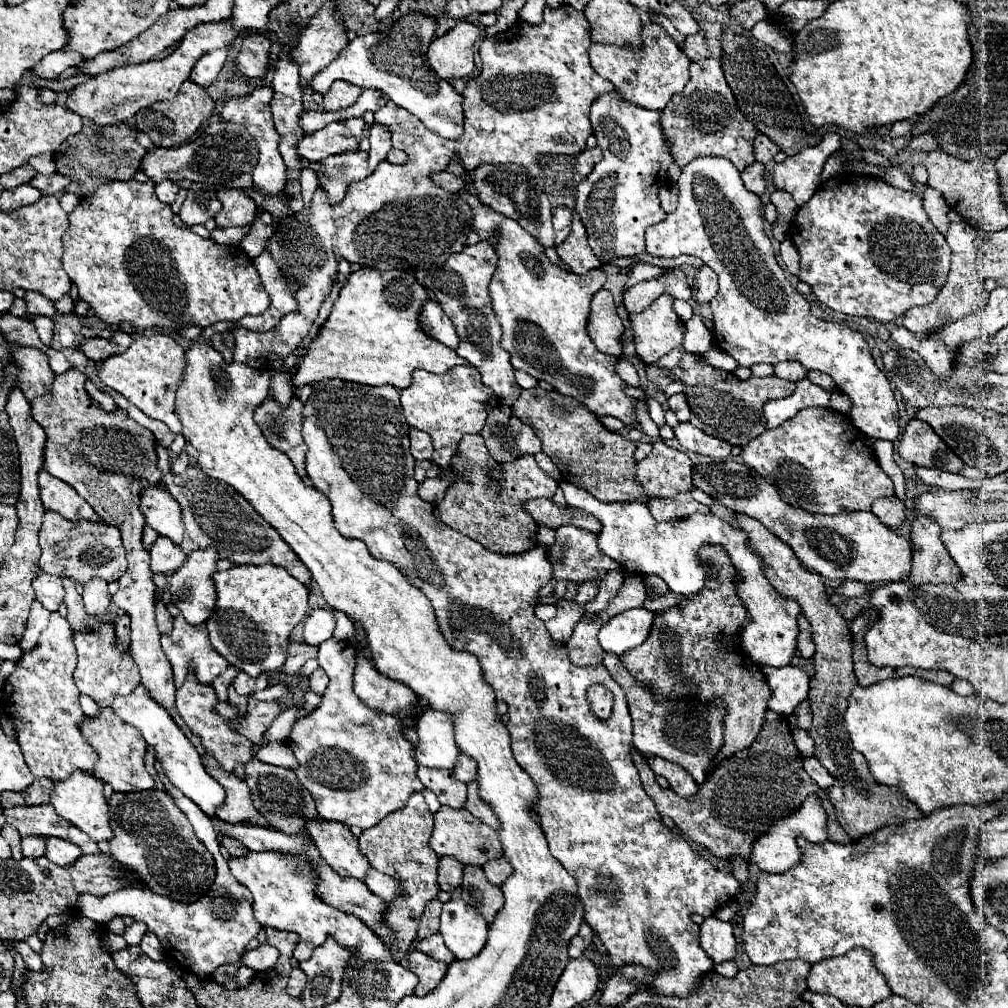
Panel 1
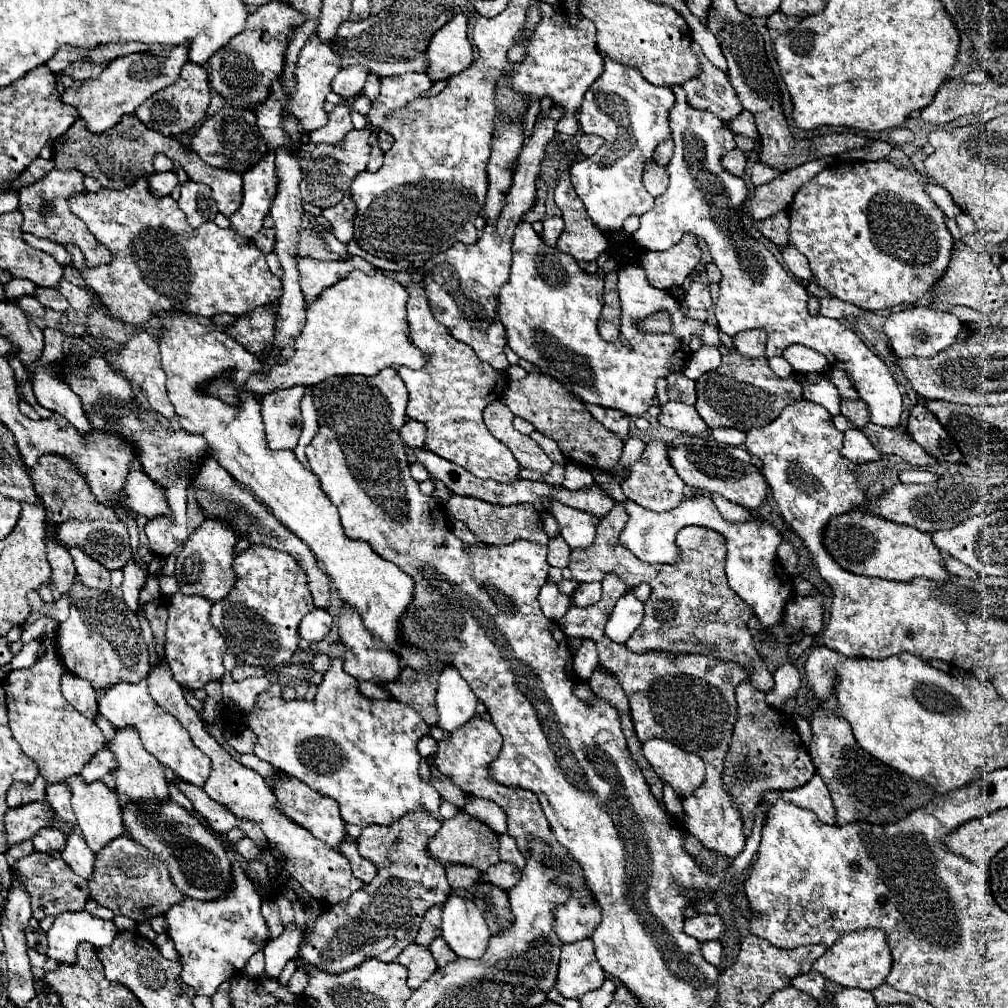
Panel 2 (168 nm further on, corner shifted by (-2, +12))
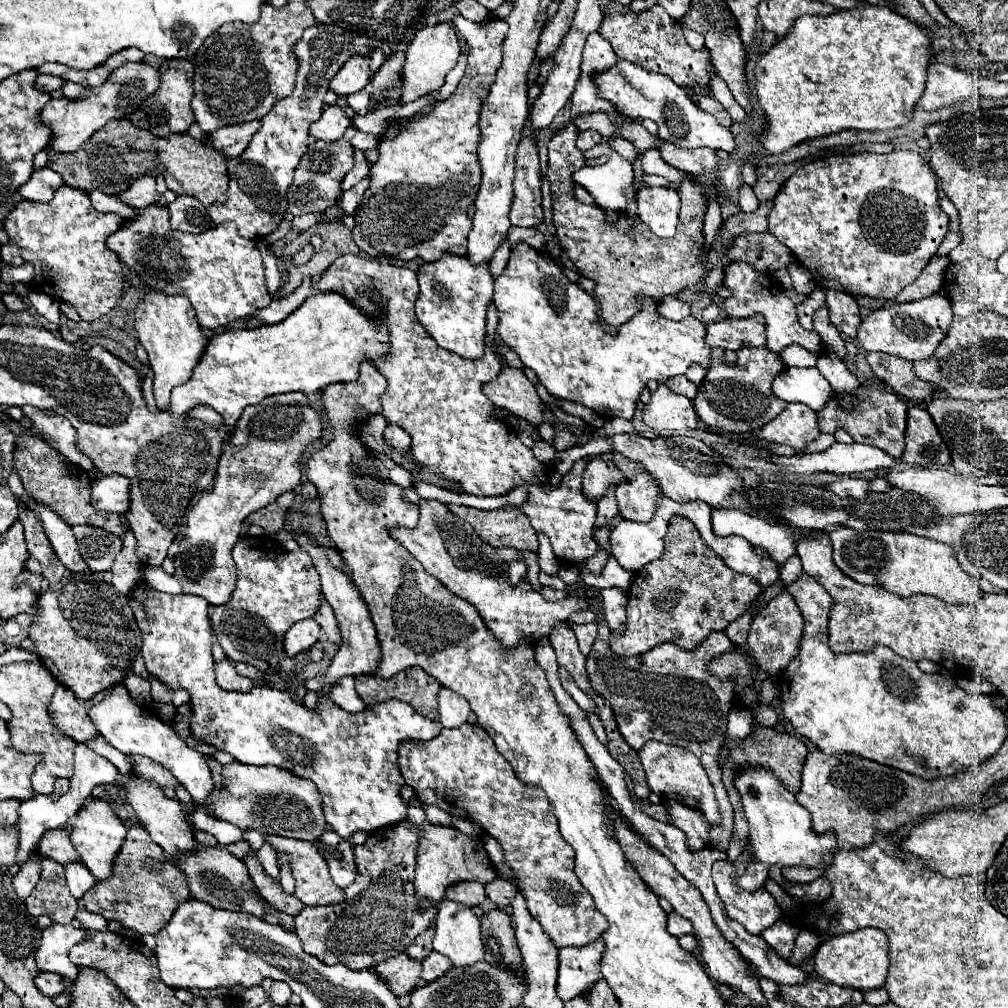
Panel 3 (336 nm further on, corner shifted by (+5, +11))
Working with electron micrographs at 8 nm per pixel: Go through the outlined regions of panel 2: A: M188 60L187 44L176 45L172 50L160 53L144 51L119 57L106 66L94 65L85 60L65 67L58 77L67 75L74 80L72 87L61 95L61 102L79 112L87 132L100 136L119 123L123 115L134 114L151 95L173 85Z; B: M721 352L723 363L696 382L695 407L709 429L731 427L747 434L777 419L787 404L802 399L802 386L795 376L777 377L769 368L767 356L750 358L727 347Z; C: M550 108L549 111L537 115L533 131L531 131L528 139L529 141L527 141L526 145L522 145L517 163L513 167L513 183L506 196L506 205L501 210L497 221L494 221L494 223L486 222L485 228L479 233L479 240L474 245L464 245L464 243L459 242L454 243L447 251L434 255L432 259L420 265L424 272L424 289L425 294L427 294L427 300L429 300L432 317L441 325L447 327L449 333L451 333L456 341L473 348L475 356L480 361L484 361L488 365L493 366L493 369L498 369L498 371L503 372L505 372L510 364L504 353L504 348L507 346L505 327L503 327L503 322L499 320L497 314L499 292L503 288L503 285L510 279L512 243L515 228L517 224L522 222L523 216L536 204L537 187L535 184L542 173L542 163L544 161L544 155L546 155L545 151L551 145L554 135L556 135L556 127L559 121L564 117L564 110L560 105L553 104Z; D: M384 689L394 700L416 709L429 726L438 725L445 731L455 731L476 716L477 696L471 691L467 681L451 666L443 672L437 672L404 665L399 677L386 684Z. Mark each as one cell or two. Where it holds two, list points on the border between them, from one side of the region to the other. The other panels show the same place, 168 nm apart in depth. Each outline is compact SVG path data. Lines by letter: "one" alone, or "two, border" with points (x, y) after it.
A: two, border (104, 66), (95, 78), (74, 81)
B: one
C: one
D: two, border (440, 672), (435, 694), (438, 724)

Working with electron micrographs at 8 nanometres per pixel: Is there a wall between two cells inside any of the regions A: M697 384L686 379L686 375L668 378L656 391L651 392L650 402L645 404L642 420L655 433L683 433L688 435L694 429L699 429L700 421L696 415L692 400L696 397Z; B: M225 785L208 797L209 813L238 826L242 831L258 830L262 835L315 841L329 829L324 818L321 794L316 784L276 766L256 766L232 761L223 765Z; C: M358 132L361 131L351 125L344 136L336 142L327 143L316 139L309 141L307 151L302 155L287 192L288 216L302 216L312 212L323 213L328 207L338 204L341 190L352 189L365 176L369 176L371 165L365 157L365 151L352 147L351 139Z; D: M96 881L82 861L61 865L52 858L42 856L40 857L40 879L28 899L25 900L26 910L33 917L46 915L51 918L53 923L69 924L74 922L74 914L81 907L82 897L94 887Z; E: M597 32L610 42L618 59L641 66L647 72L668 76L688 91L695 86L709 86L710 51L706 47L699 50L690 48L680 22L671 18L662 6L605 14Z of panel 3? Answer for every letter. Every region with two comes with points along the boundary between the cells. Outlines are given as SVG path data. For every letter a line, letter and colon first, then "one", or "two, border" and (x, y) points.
A: two, border (663, 384), (670, 390), (684, 395), (690, 401)
B: one
C: two, border (355, 149), (352, 154), (354, 159), (353, 165), (341, 181), (343, 188)
D: two, border (63, 865), (67, 887), (80, 901)
E: one

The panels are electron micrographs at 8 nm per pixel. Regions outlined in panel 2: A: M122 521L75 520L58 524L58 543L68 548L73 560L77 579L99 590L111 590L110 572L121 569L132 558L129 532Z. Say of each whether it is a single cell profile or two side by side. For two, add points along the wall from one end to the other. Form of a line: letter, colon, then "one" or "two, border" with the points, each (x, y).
A: two, border (68, 548), (71, 545), (80, 546), (92, 558), (110, 571)

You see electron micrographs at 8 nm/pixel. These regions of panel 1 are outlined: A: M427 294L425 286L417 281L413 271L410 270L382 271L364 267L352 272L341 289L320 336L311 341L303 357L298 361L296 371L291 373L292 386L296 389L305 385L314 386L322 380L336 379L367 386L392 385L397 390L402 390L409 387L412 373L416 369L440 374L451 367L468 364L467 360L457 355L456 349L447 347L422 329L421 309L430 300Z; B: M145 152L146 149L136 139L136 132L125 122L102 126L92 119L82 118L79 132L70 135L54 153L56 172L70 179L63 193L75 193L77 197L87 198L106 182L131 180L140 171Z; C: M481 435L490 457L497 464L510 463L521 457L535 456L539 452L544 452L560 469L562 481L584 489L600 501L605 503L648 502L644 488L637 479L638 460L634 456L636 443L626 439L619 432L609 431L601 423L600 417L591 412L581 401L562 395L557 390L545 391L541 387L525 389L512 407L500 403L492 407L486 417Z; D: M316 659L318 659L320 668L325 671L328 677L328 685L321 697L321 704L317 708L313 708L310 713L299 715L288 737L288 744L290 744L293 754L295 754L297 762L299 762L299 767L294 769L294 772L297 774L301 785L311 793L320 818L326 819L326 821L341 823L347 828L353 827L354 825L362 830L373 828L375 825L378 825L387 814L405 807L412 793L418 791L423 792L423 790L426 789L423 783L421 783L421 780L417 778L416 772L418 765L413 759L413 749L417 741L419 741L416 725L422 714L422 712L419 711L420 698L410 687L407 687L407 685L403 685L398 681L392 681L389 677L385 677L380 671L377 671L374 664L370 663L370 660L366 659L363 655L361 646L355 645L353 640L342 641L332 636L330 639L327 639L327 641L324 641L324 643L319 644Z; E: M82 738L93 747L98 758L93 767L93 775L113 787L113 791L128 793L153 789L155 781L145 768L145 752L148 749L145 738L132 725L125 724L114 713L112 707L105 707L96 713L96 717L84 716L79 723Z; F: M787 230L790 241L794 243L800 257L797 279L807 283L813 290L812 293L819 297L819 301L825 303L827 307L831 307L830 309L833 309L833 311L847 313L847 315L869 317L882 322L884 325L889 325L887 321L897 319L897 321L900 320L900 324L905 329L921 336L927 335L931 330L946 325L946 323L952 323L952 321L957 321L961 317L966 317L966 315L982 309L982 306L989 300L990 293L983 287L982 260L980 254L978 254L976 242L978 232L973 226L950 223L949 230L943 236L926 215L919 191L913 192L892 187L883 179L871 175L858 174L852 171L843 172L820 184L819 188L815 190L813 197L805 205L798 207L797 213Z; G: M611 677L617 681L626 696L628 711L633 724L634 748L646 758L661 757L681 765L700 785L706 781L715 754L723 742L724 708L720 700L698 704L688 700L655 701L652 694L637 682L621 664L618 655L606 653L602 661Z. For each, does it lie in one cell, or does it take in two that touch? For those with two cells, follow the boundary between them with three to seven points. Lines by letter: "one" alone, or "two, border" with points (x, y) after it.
A: one
B: one
C: two, border (511, 407), (512, 412), (532, 428), (541, 443), (542, 451)
D: two, border (356, 645), (353, 691), (373, 711), (394, 716), (401, 733), (414, 746)
E: one
F: two, border (944, 236), (944, 240), (951, 251), (945, 281), (932, 301), (909, 308), (900, 320)
G: one

